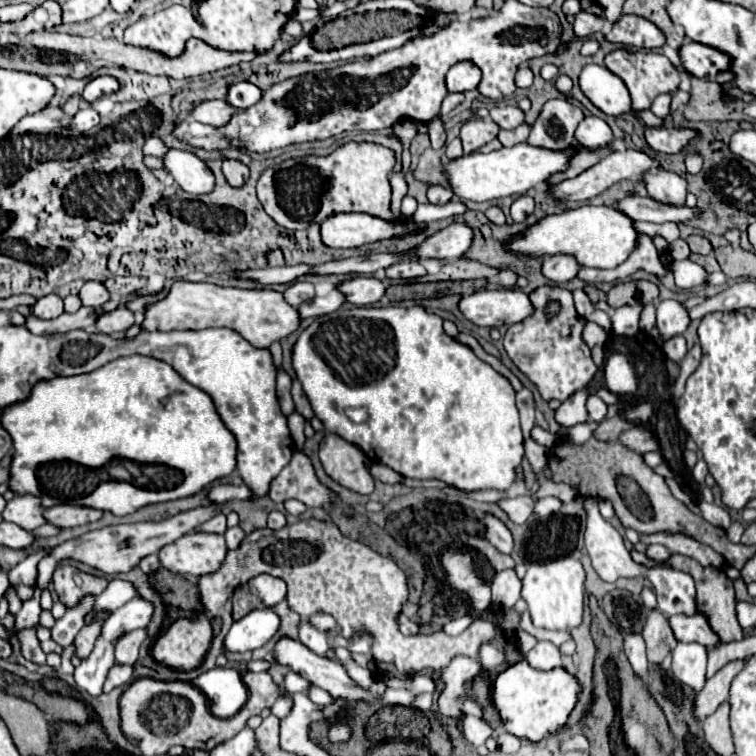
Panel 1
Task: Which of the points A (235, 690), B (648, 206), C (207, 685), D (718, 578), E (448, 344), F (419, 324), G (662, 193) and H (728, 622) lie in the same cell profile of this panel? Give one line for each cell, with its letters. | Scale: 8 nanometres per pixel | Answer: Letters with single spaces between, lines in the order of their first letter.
A C
B
D H
E F
G

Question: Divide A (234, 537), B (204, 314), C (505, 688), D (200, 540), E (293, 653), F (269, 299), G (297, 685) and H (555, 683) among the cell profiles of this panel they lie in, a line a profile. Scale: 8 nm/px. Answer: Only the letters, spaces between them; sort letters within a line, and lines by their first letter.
A
B F
C H
D
E
G

